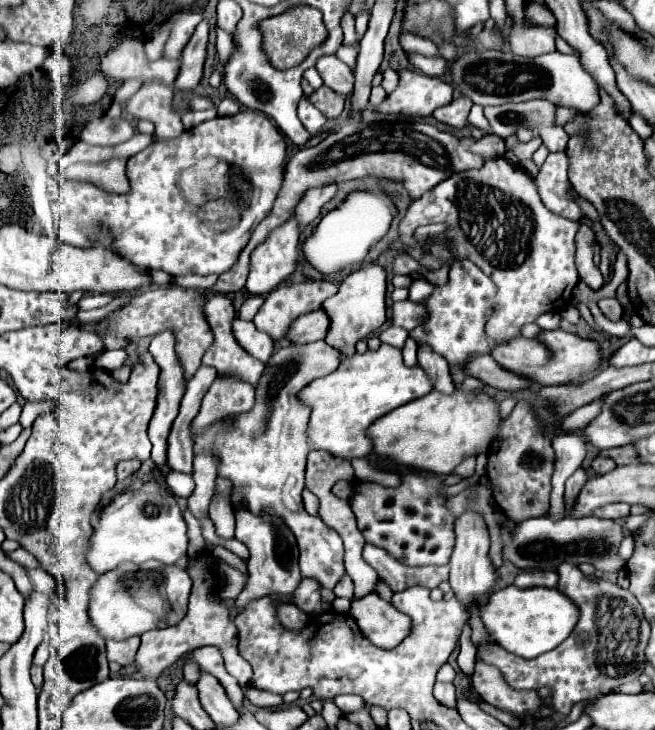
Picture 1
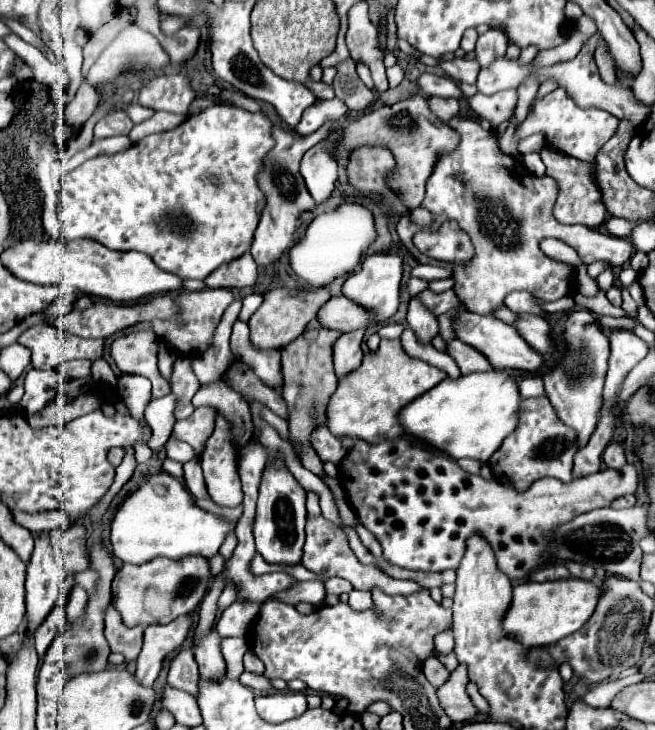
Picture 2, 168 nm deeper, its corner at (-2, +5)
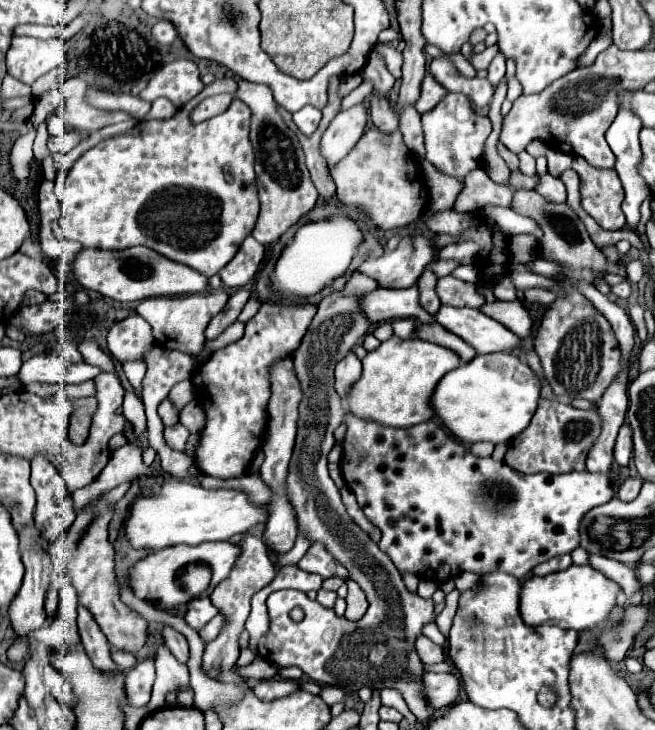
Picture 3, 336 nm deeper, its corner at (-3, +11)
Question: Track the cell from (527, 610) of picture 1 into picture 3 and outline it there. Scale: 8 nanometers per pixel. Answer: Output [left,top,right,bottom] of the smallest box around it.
[519,565,619,629]

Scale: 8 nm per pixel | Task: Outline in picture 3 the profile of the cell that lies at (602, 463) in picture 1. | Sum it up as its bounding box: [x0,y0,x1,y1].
[613,423,633,467]

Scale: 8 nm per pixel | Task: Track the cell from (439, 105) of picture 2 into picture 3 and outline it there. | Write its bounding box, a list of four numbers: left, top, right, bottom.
[415,73,447,115]

